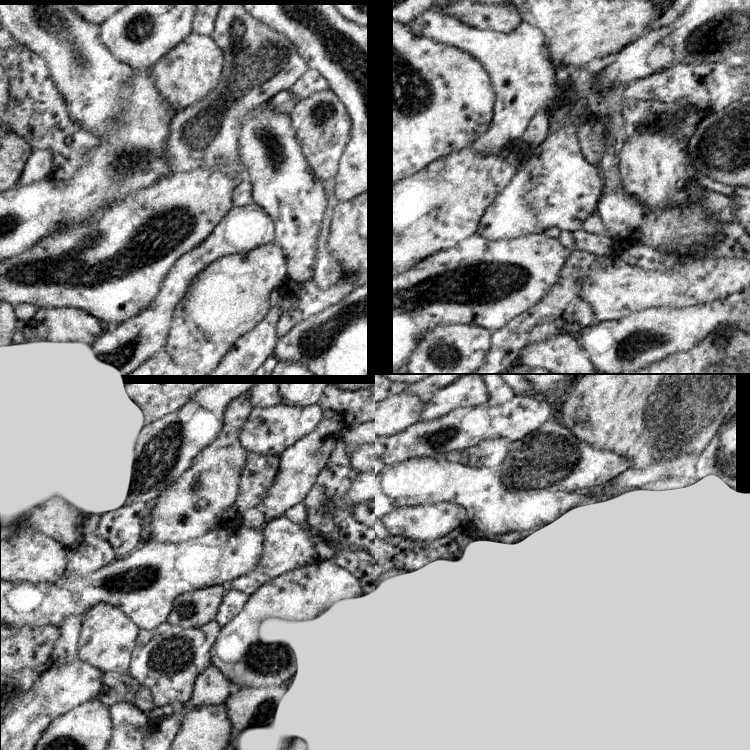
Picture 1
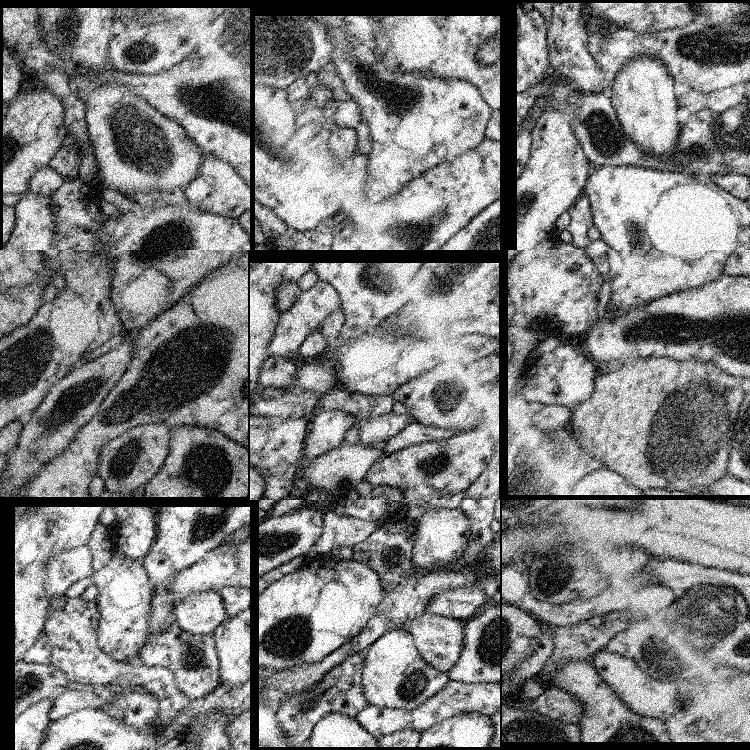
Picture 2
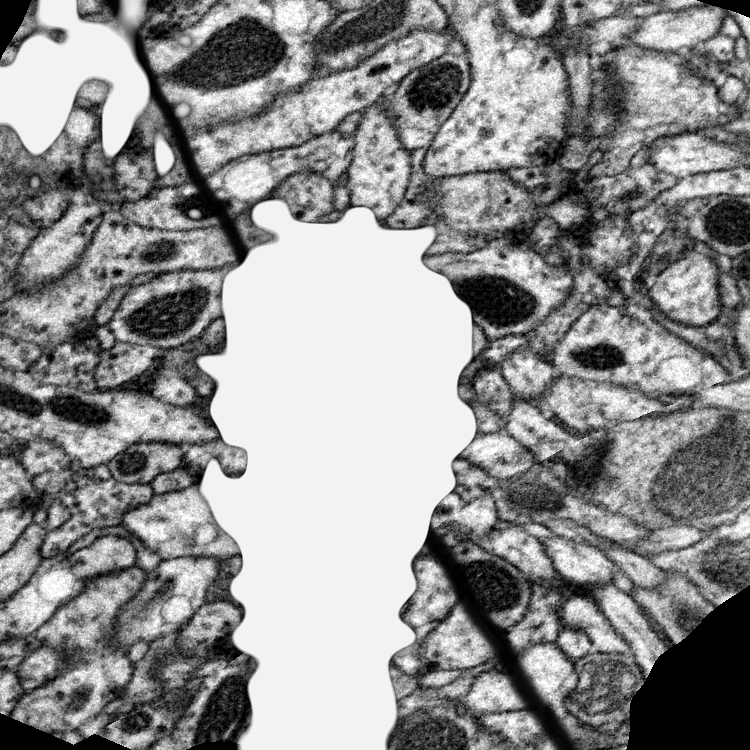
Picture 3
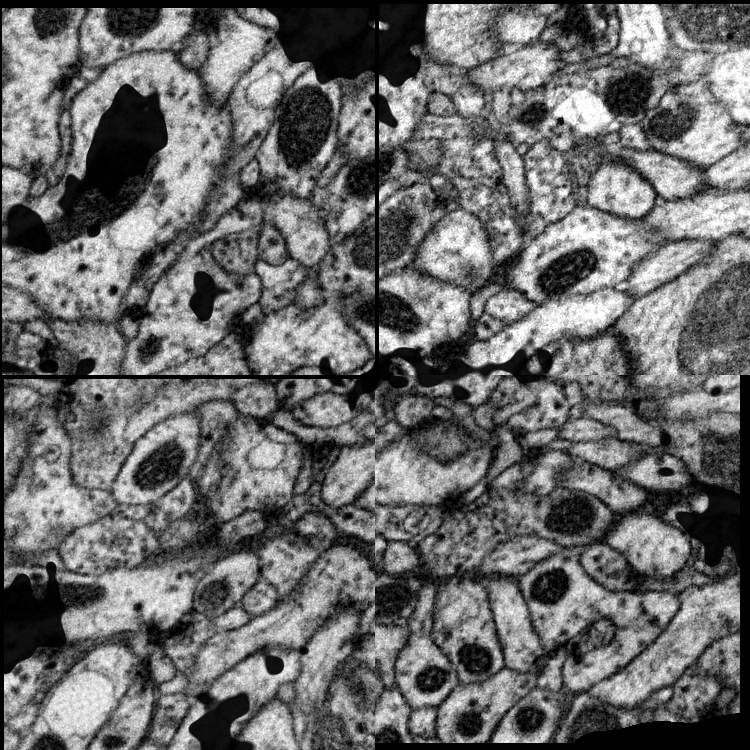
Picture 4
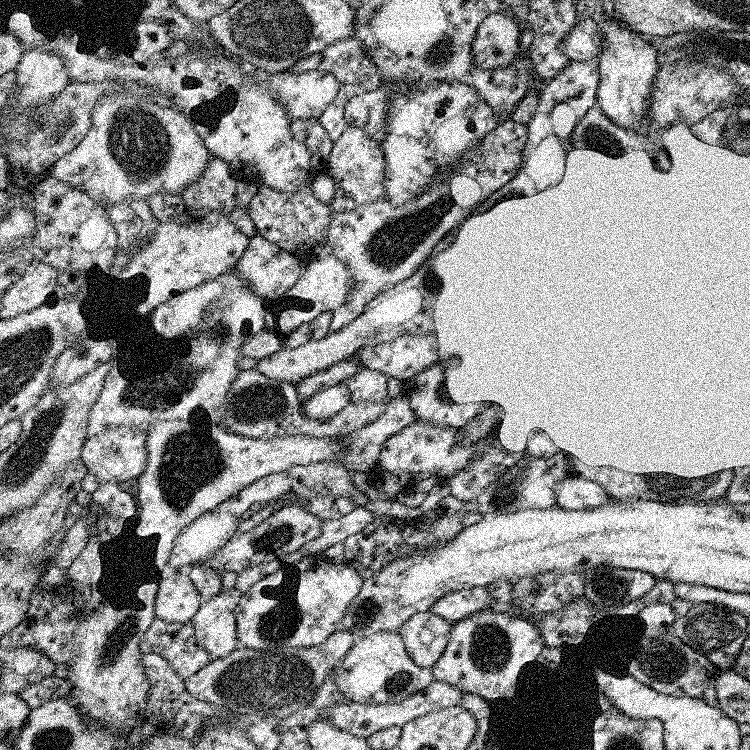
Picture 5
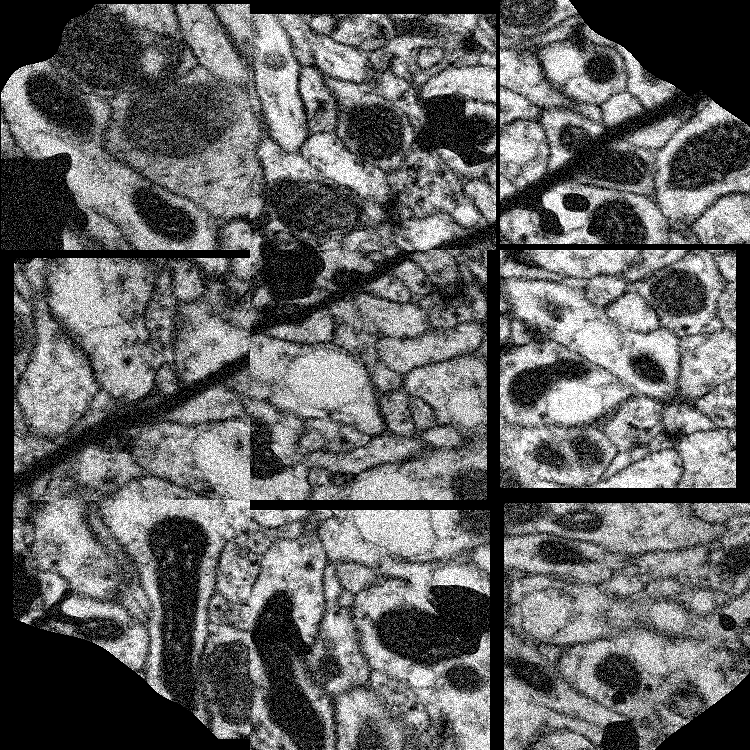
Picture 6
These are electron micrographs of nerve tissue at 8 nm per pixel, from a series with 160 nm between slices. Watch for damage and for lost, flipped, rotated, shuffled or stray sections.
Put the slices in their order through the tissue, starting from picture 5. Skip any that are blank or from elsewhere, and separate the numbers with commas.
5, 2, 6, 1, 3, 4

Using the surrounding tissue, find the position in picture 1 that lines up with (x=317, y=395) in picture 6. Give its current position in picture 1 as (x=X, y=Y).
(x=354, y=329)

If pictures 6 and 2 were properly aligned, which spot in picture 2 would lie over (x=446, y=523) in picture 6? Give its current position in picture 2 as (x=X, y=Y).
(x=197, y=333)

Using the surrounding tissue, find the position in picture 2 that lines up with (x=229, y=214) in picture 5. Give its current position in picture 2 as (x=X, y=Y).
(x=236, y=228)

